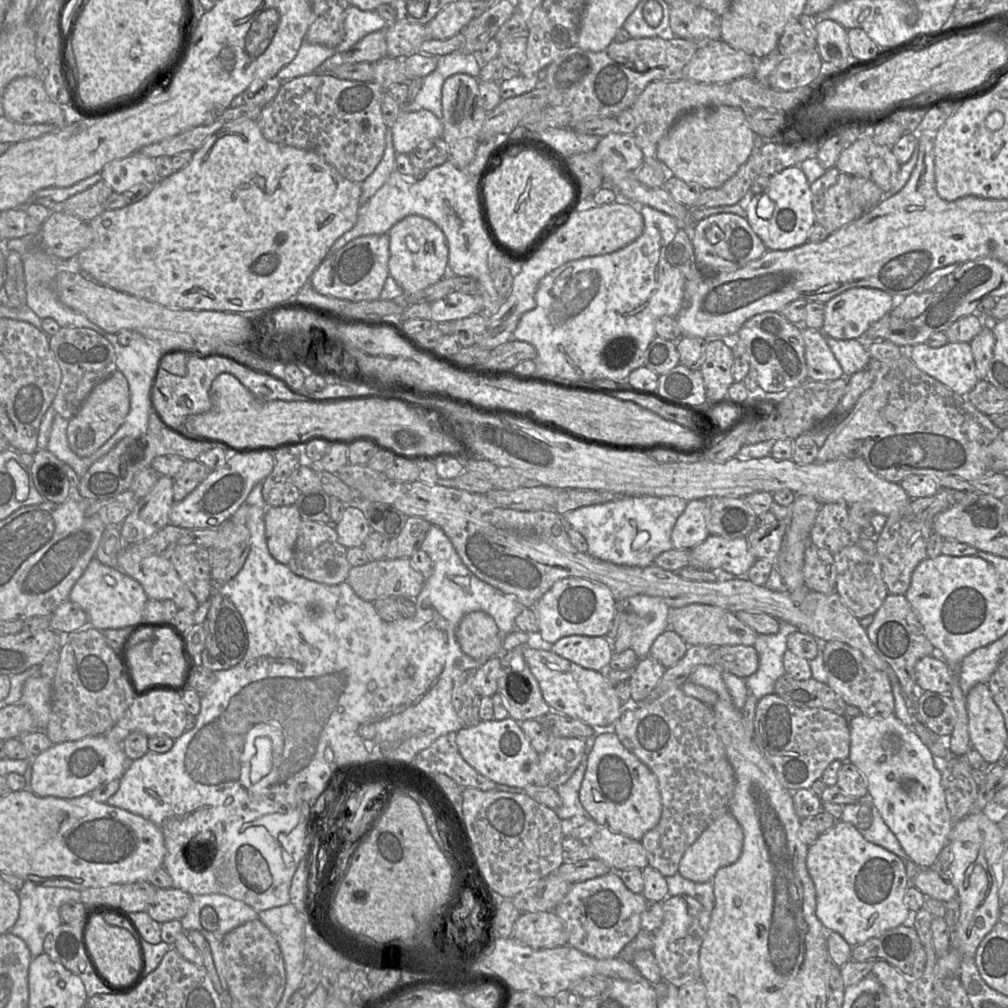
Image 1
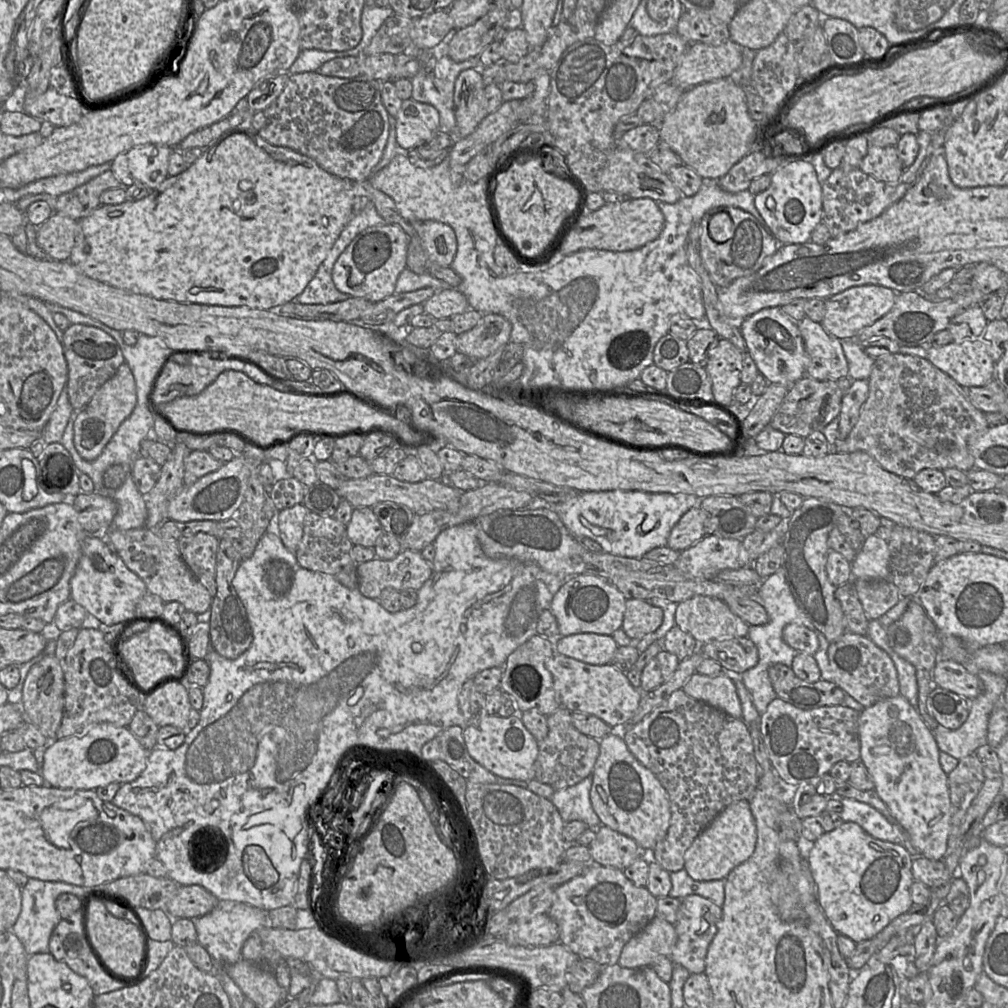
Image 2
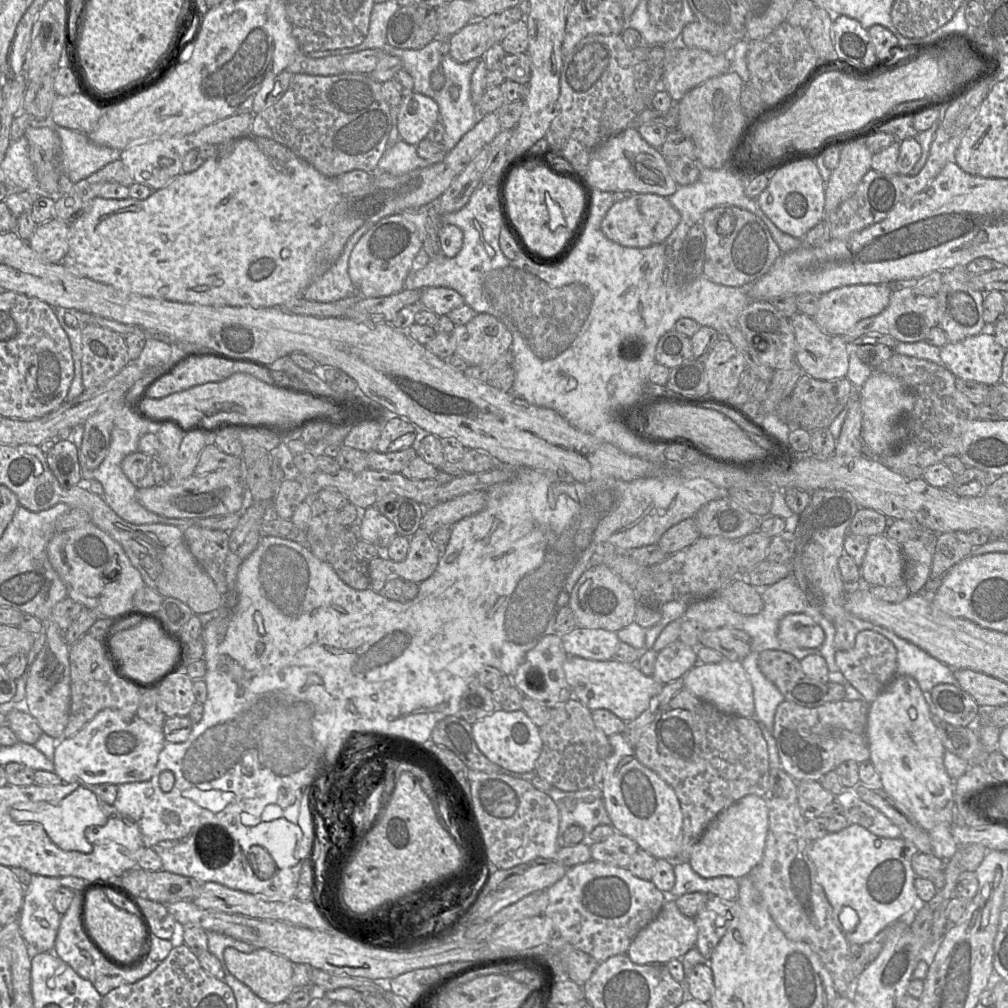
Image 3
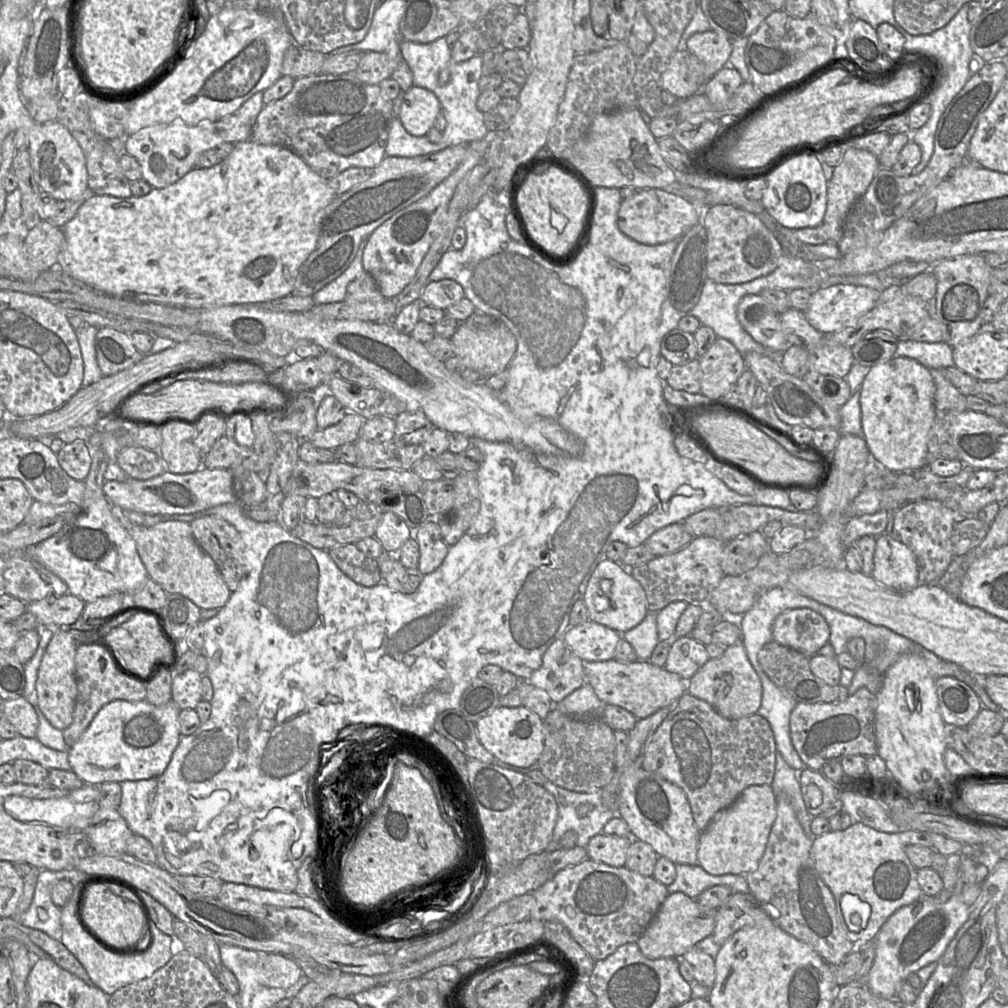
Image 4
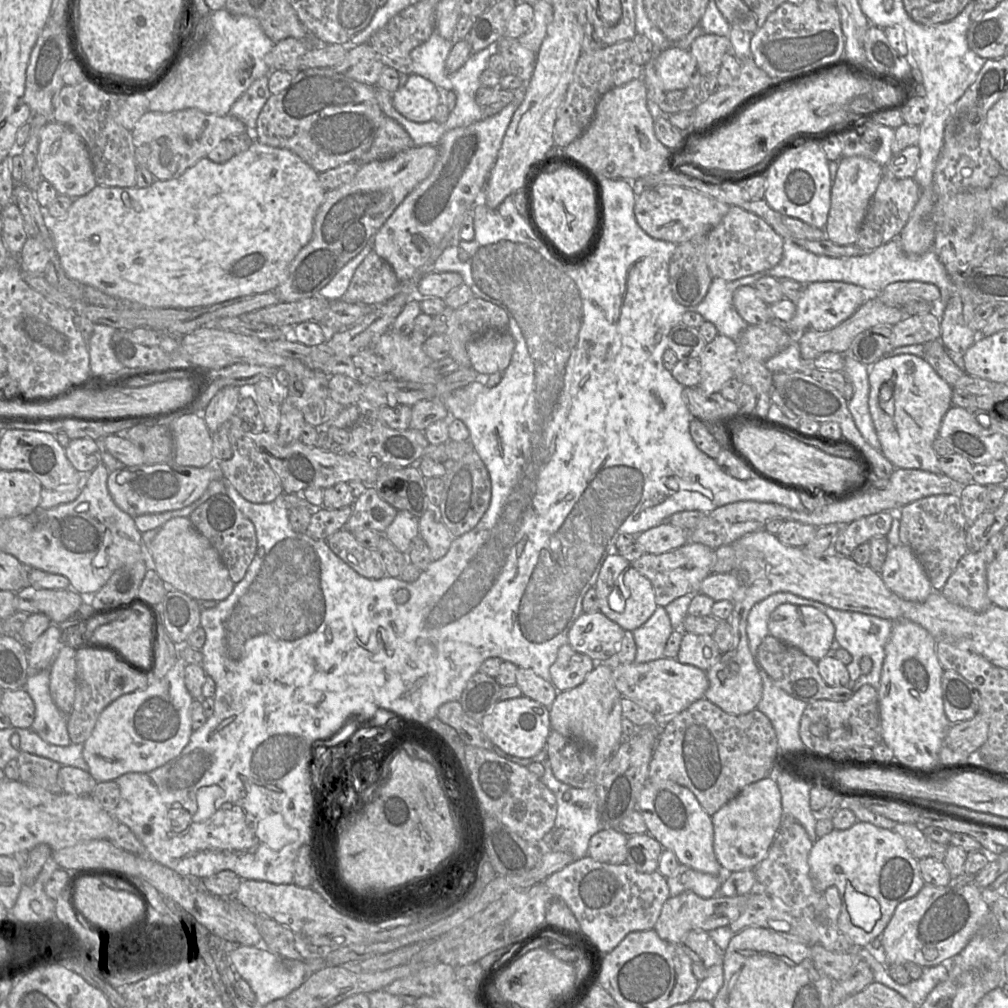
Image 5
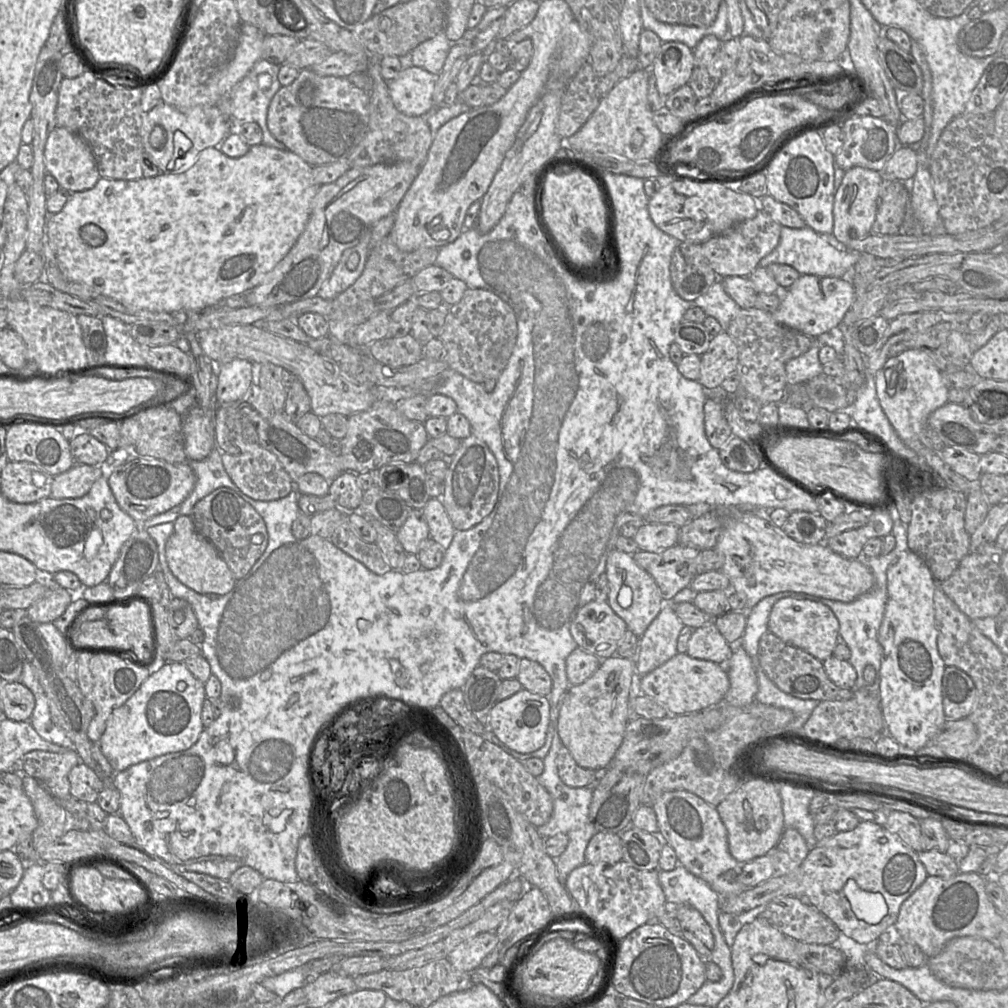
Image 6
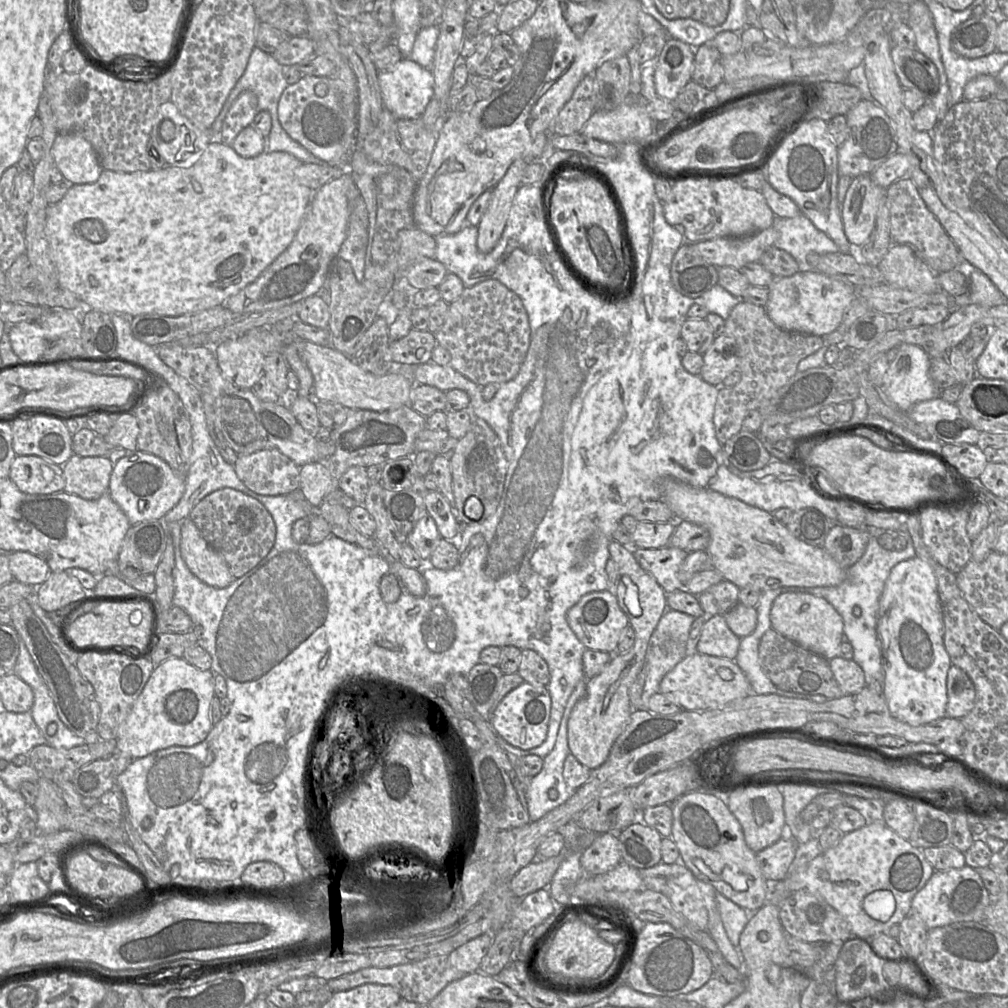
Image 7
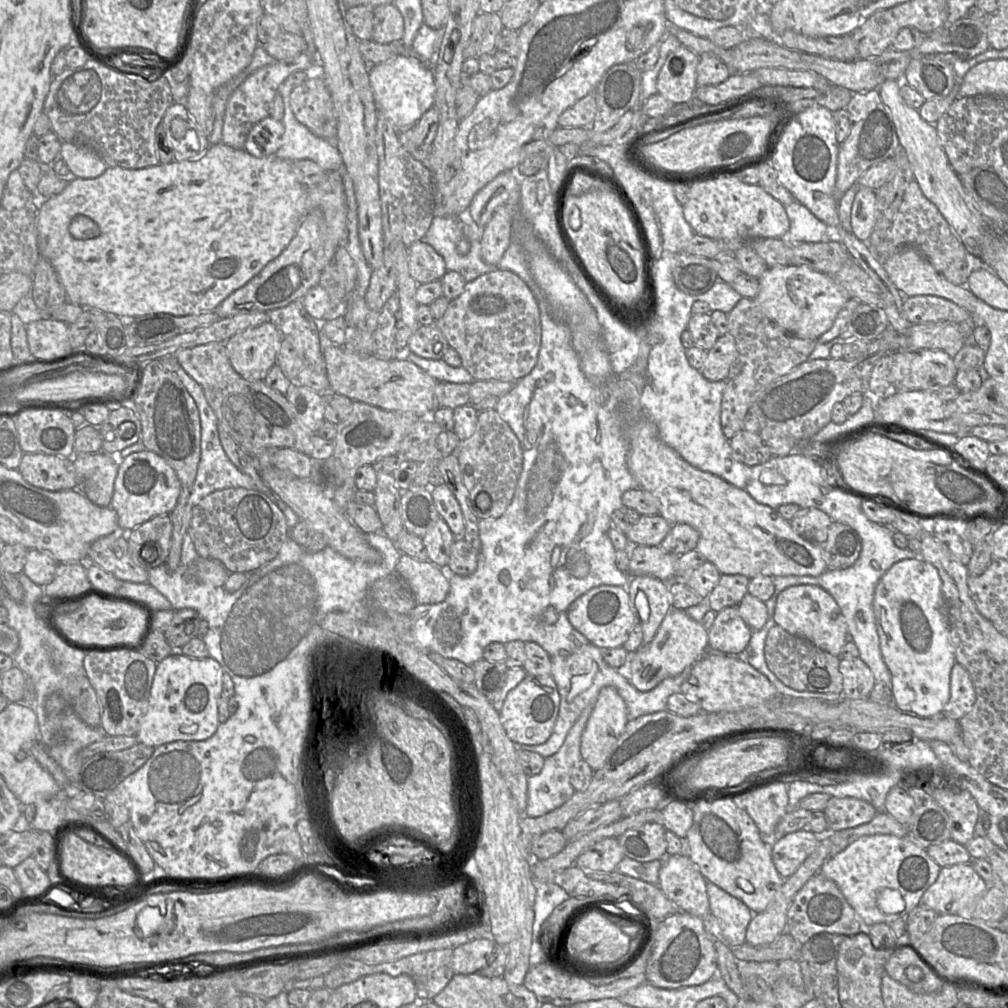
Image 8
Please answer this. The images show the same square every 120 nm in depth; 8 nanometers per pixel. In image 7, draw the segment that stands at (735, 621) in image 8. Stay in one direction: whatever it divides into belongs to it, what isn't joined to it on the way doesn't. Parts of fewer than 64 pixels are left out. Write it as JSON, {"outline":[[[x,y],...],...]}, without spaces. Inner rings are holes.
{"outline":[[[724,615],[707,617],[695,646],[701,654],[735,660],[741,638],[728,627]]]}

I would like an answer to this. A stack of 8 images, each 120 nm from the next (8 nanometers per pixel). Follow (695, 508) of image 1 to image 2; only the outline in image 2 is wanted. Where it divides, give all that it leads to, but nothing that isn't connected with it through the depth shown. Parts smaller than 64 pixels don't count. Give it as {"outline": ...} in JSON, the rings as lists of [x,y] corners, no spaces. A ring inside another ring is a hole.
{"outline":[[[699,506],[688,510],[670,532],[667,547],[682,552],[700,541],[705,534],[705,515]]]}

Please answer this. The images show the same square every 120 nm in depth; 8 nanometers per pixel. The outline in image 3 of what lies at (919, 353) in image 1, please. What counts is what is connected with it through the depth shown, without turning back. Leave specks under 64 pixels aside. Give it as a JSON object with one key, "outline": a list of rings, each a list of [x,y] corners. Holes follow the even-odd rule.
{"outline":[[[985,330],[940,349],[943,366],[955,377],[993,386],[1000,382],[1006,349]]]}

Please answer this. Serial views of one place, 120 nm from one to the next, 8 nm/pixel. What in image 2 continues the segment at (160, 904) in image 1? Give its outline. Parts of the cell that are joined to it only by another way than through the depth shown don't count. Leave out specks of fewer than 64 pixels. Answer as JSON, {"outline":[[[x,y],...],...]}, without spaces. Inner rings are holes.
{"outline":[[[200,885],[180,886],[165,910],[172,919],[196,919],[212,911],[218,901],[216,896]]]}

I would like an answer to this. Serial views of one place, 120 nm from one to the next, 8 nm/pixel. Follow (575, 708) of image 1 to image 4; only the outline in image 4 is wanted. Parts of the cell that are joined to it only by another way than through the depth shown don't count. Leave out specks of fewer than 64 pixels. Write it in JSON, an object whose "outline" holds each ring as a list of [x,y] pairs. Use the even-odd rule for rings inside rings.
{"outline":[[[615,658],[606,661],[583,661],[585,683],[592,686],[598,698],[605,704],[620,706],[637,719],[643,719],[660,708],[675,704],[687,692],[688,680],[649,661],[622,662]]]}

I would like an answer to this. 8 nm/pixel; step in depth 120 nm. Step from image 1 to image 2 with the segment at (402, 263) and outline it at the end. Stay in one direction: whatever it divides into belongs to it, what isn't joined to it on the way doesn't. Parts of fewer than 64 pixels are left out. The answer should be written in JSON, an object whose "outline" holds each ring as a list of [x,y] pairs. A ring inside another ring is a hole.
{"outline":[[[424,221],[422,239],[420,237],[410,238],[406,268],[416,274],[424,274],[427,260],[441,267],[449,267],[456,252],[456,234],[449,225],[438,221]]]}

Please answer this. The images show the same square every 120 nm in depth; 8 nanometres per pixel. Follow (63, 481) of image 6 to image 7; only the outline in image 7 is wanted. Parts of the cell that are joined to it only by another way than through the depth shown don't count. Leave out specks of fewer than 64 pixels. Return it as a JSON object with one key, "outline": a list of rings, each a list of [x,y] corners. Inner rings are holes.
{"outline":[[[73,454],[62,465],[64,492],[85,500],[96,500],[109,492],[113,463],[106,456],[82,457]]]}

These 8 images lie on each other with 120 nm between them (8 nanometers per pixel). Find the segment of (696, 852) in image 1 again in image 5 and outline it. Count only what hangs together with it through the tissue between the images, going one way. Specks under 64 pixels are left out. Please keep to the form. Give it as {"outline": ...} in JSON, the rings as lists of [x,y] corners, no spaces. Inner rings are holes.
{"outline":[[[774,778],[746,786],[711,816],[715,857],[725,873],[754,869],[767,855],[783,819],[781,794]]]}

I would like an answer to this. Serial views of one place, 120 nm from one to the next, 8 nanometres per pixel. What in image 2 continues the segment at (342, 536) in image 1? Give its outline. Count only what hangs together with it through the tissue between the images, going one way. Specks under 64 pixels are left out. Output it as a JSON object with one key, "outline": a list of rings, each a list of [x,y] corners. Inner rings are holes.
{"outline":[[[371,507],[354,508],[351,520],[346,525],[346,532],[353,545],[364,547],[374,547],[377,539],[384,534]]]}

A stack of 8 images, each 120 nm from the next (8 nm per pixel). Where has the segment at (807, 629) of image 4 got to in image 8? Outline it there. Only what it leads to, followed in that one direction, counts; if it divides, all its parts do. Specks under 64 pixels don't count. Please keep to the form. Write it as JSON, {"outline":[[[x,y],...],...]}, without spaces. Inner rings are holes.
{"outline":[[[817,585],[790,586],[779,593],[773,619],[789,634],[800,636],[818,648],[839,656],[846,642],[847,623],[835,599]]]}

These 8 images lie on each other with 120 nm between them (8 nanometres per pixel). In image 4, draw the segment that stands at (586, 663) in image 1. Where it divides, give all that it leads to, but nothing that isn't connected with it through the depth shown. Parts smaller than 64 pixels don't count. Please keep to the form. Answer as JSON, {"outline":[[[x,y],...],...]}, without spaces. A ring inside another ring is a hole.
{"outline":[[[593,621],[570,627],[563,641],[582,661],[597,662],[615,658],[622,634]]]}

